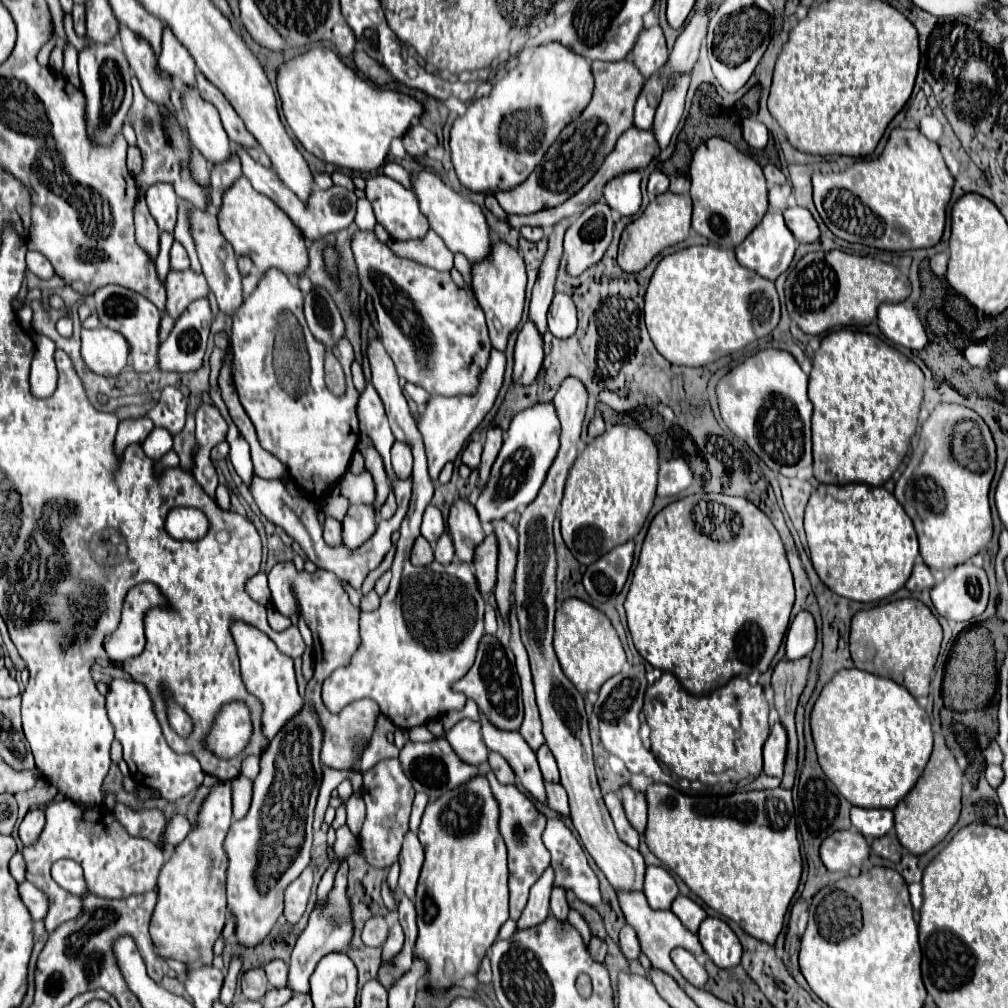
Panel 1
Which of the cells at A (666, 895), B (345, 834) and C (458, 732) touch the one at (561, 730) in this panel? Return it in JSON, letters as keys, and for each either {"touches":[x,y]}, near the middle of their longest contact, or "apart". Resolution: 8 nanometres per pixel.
{"A":{"touches":[644,878]},"B":"apart","C":"apart"}

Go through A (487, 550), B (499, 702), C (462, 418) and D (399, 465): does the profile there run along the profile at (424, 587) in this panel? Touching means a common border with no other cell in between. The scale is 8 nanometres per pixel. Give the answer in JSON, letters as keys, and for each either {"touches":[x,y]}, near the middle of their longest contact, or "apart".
{"A":{"touches":[476,580]},"B":{"touches":[468,671]},"C":{"touches":[425,452]},"D":{"touches":[411,454]}}

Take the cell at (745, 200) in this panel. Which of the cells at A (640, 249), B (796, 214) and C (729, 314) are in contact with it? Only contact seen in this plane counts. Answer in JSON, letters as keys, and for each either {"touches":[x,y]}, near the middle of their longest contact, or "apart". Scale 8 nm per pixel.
{"A":{"touches":[690,220]},"B":"apart","C":{"touches":[726,248]}}

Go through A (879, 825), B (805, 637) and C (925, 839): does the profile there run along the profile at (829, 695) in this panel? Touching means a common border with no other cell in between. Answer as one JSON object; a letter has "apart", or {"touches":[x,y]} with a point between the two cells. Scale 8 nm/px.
{"A":{"touches":[871,808]},"B":"apart","C":{"touches":[919,776]}}

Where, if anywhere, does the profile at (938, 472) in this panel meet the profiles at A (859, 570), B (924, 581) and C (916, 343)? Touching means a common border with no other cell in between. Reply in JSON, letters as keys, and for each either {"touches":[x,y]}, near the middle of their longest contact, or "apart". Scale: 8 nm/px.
{"A":{"touches":[909,519]},"B":{"touches":[926,564]},"C":"apart"}

